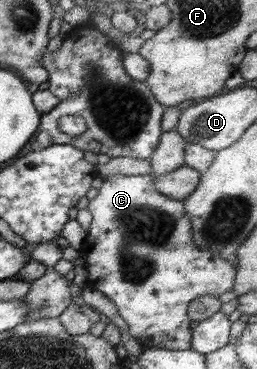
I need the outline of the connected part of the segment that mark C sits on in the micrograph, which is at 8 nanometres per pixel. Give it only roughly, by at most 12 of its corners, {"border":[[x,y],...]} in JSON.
{"border":[[148,175],[90,194],[86,286],[141,349],[191,349],[232,263]]}

